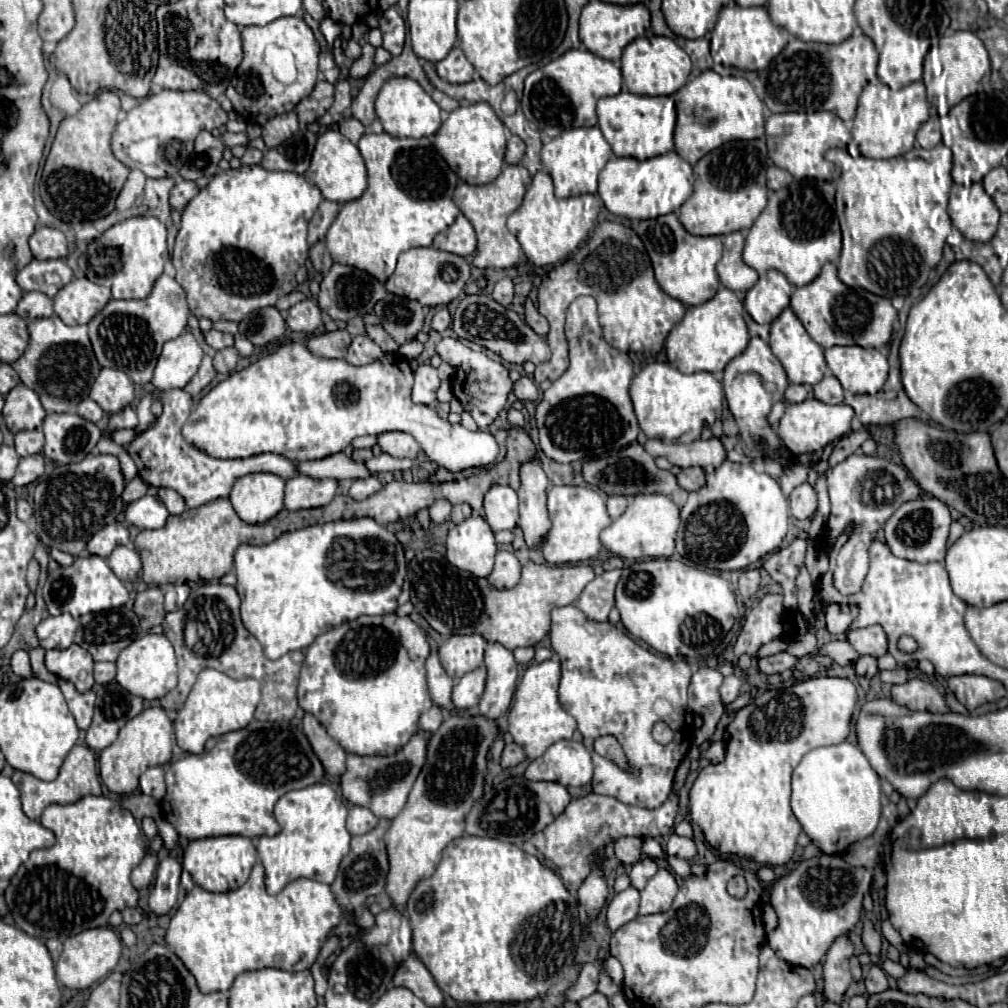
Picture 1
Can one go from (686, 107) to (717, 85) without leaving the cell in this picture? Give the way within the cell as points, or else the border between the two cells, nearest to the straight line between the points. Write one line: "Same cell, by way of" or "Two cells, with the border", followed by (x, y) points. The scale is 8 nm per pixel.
Same cell, by way of (698, 81)

